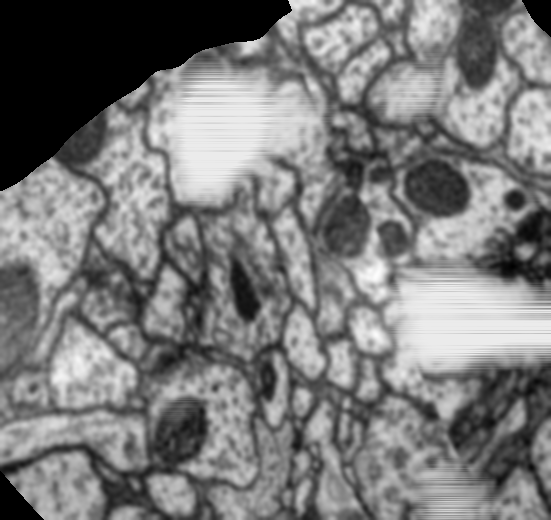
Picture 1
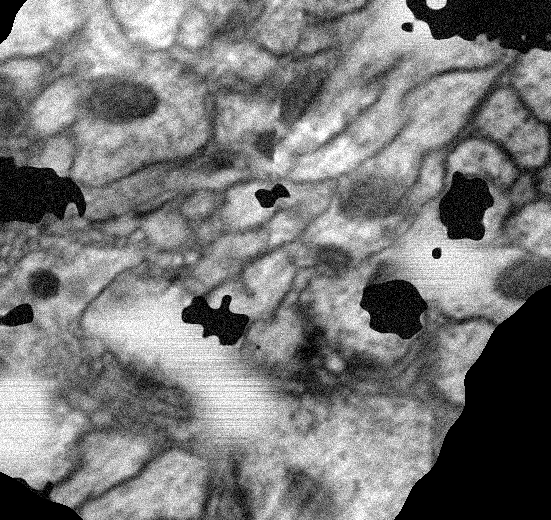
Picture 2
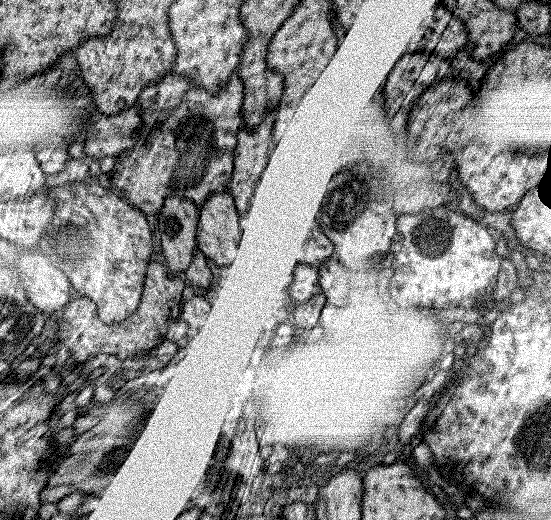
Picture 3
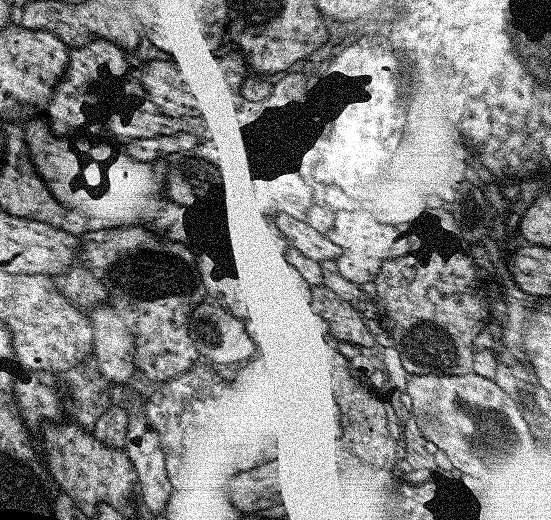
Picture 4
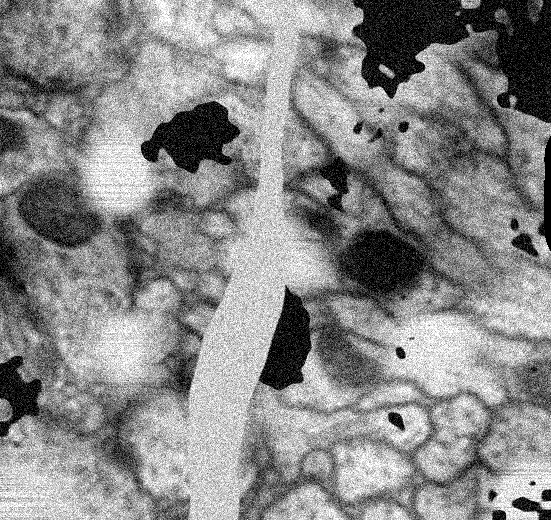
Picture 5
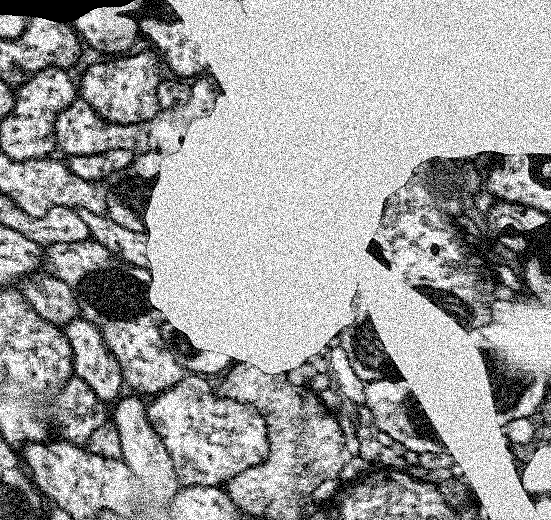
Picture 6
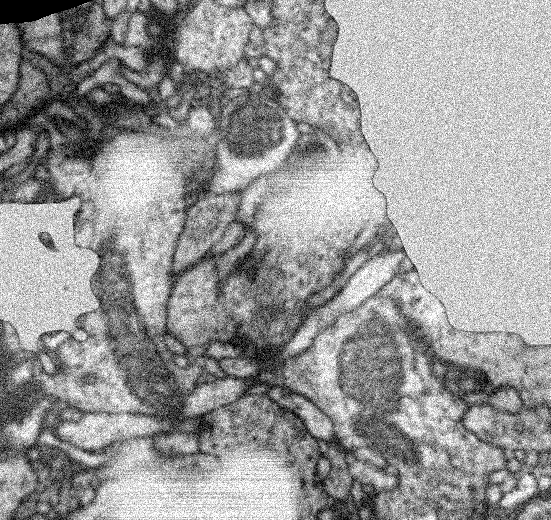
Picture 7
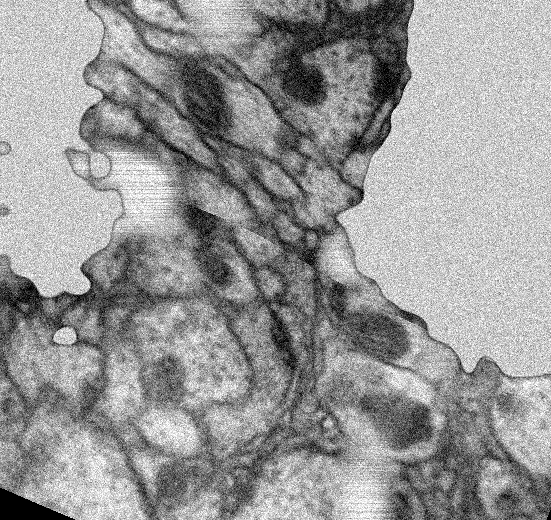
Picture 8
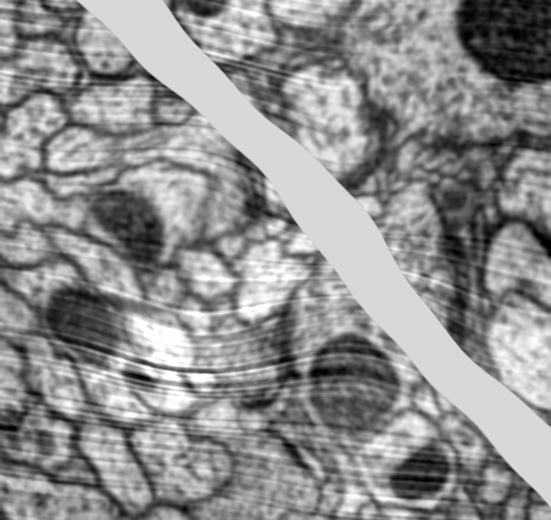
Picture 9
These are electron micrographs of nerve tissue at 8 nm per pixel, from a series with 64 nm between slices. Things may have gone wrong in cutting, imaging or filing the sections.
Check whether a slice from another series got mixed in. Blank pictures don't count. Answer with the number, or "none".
7

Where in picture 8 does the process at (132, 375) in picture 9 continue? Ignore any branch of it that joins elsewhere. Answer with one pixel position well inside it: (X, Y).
(229, 277)

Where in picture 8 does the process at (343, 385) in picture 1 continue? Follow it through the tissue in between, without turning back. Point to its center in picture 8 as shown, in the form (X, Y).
(264, 202)

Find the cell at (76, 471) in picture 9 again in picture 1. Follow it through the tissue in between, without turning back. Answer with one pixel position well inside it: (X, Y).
(129, 341)

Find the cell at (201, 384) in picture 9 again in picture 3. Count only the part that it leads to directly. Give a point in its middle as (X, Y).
(199, 276)

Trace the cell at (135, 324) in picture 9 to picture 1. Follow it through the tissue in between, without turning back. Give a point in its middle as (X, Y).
(300, 346)

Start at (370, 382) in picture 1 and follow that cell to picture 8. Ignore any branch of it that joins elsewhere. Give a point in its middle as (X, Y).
(289, 232)

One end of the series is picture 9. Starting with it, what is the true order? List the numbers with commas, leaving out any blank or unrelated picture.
9, 5, 6, 4, 8, 3, 2, 1

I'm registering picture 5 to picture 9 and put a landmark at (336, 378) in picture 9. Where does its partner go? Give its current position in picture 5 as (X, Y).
(77, 211)

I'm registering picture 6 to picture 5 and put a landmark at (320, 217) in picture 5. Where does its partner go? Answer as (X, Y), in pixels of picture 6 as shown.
(167, 339)

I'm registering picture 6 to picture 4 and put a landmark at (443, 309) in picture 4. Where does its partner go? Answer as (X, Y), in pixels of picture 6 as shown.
(440, 275)

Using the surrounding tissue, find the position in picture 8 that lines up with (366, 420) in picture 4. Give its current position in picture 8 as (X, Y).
(266, 386)

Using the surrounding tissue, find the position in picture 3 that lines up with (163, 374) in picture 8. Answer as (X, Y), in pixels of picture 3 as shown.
(72, 234)

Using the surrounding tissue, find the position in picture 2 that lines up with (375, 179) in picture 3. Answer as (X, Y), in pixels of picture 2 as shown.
(410, 203)

